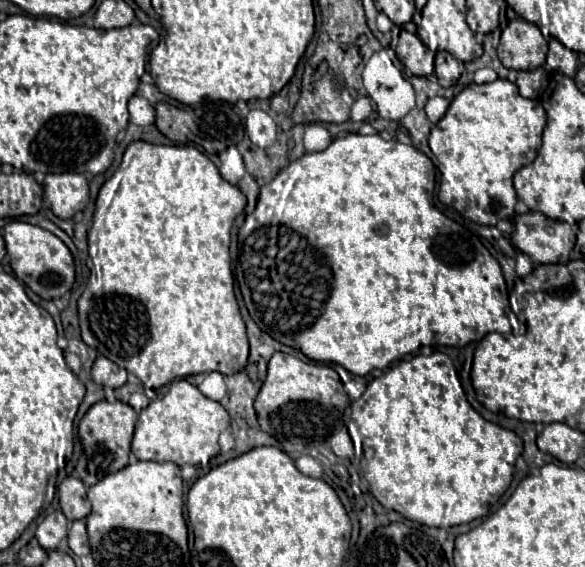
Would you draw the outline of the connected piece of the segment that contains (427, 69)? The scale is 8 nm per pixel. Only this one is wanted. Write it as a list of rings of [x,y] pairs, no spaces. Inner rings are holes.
[[[406,30],[400,32],[396,56],[416,76],[426,76],[434,72],[436,52],[426,48],[416,34],[410,34]]]

